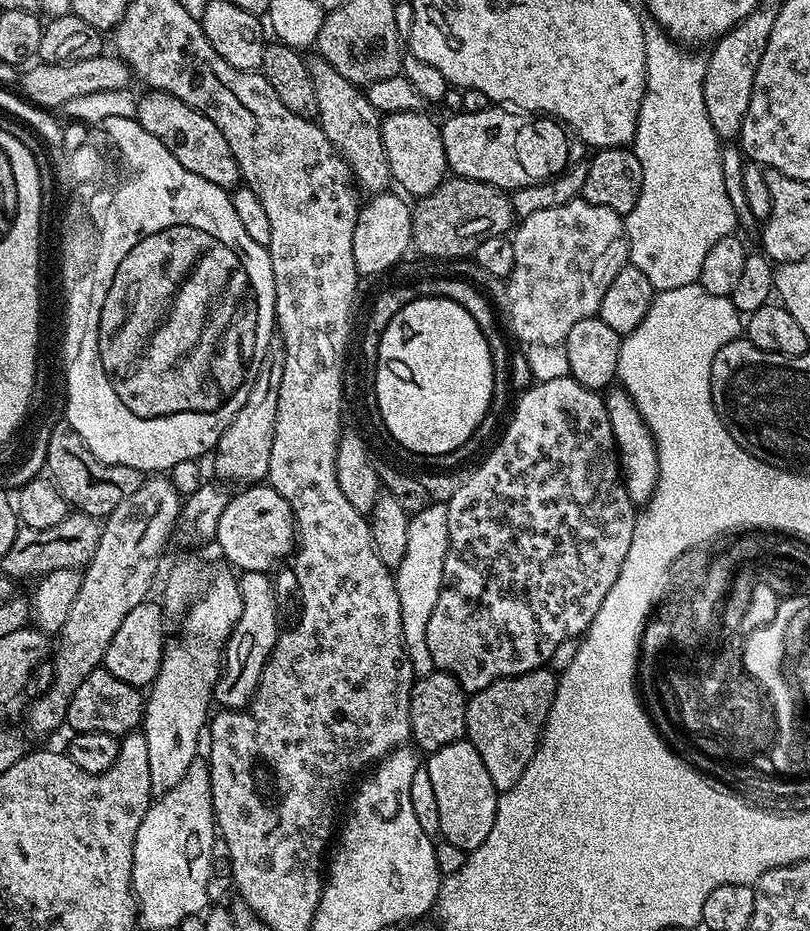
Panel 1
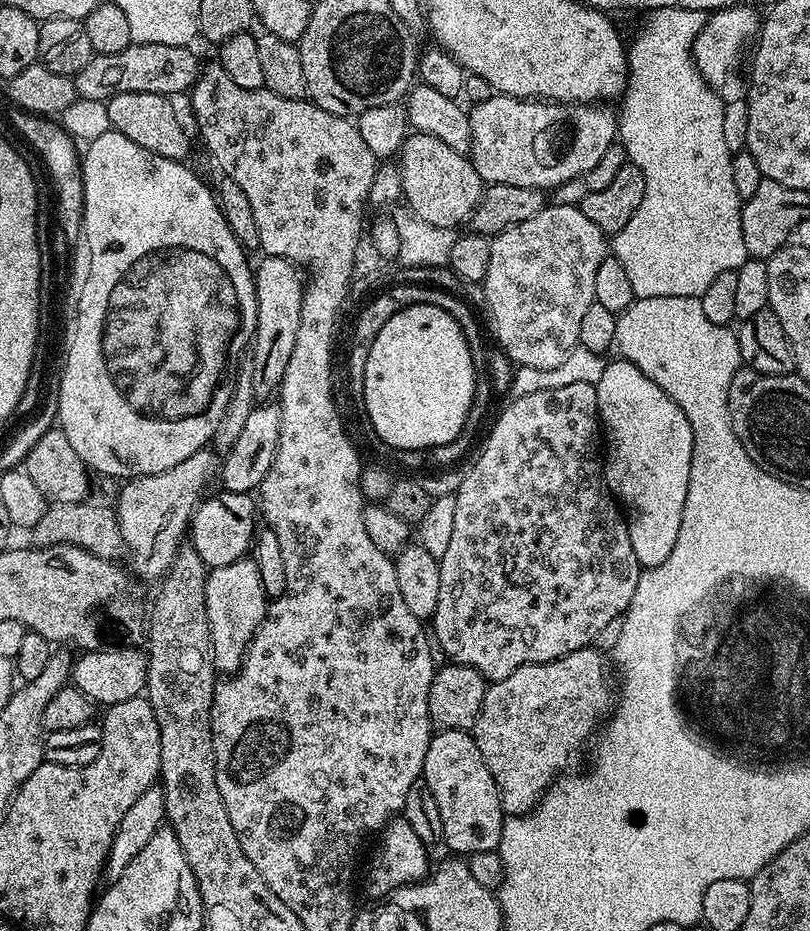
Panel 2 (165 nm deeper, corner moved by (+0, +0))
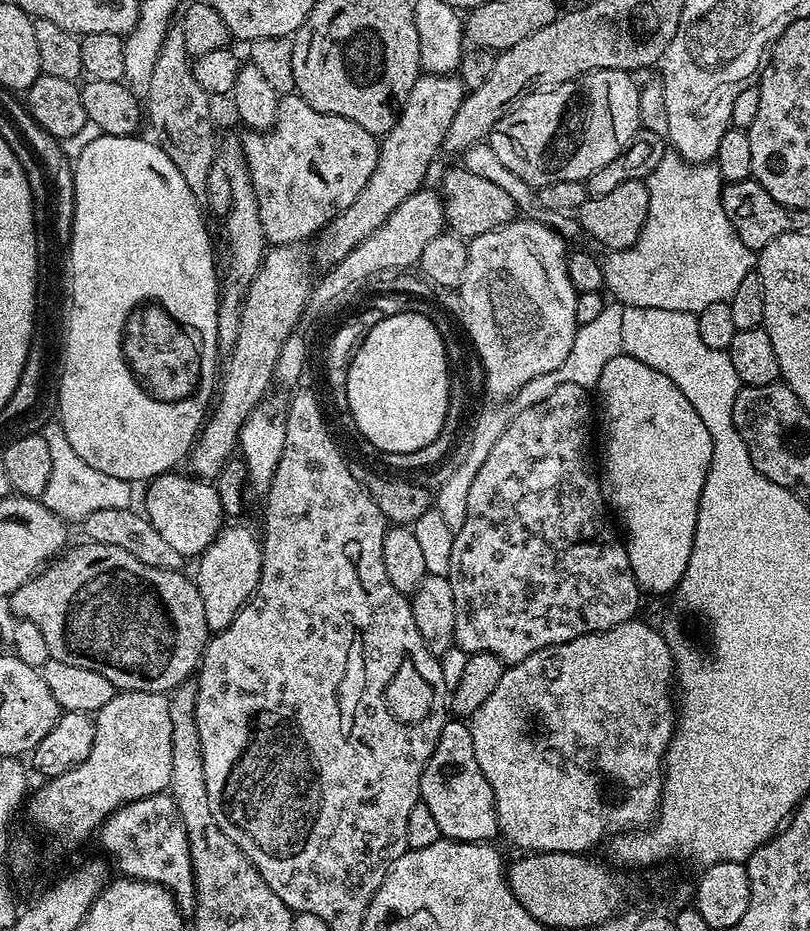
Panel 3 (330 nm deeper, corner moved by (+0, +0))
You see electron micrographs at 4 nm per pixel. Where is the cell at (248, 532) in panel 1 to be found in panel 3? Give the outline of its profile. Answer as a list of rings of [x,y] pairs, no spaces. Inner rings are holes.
[[[179,471],[163,472],[157,479],[151,481],[144,492],[143,515],[152,521],[154,530],[162,534],[162,539],[170,542],[170,547],[183,552],[185,557],[196,558],[208,549],[216,540],[217,531],[226,524],[224,507],[218,502],[215,487],[208,488],[203,479],[191,478],[183,480]]]

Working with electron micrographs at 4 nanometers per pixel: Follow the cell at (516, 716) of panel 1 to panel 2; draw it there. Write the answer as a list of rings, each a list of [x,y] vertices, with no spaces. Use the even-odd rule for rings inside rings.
[[[589,646],[550,662],[523,664],[514,674],[485,687],[482,710],[470,731],[486,758],[508,816],[521,816],[536,807],[544,791],[605,719],[614,692],[608,689],[605,653],[603,656],[598,649]]]

